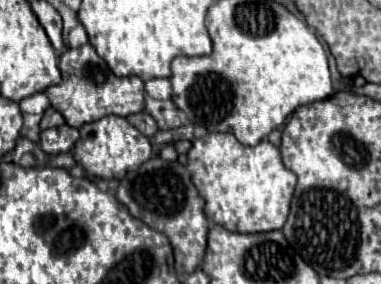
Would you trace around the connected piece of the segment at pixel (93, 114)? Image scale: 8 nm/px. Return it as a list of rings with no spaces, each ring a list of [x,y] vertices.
[[[90,44],[62,54],[60,70],[62,70],[62,82],[44,90],[44,94],[48,94],[52,108],[64,114],[68,126],[80,128],[82,124],[100,120],[102,116],[108,114],[128,116],[144,110],[144,82],[138,76],[124,76],[124,78],[114,76],[108,64],[96,54],[96,50]]]

